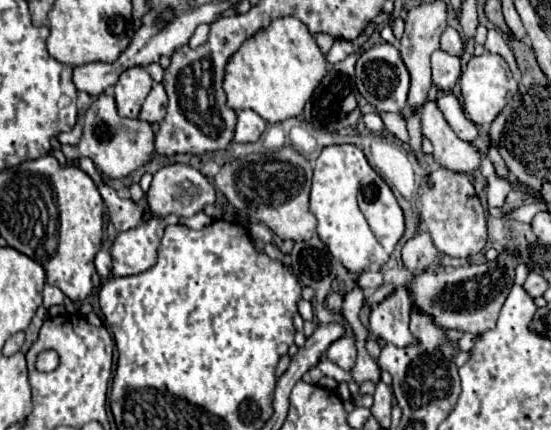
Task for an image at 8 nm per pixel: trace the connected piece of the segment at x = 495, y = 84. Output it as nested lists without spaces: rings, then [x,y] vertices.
[[[481,54],[481,56],[471,56],[467,66],[461,72],[459,84],[461,84],[461,104],[463,110],[467,112],[467,118],[473,124],[491,124],[497,114],[505,108],[507,104],[507,94],[509,94],[509,68],[505,60],[497,54]]]

